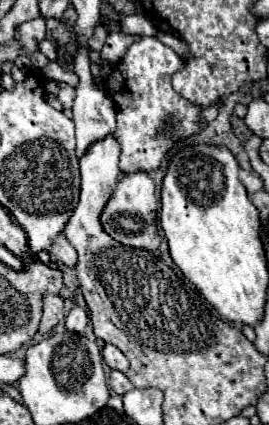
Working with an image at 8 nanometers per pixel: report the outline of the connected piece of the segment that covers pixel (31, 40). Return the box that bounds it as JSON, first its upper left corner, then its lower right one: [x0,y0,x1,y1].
[18,17,46,55]

